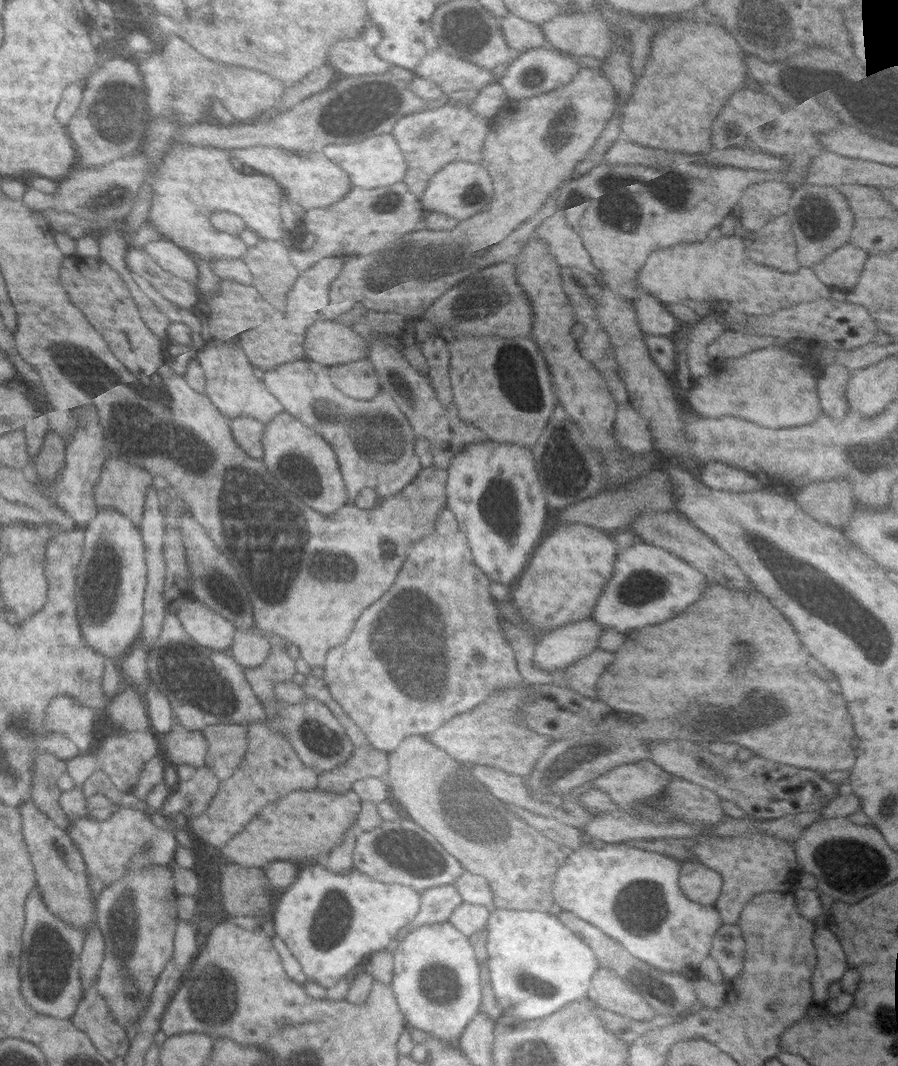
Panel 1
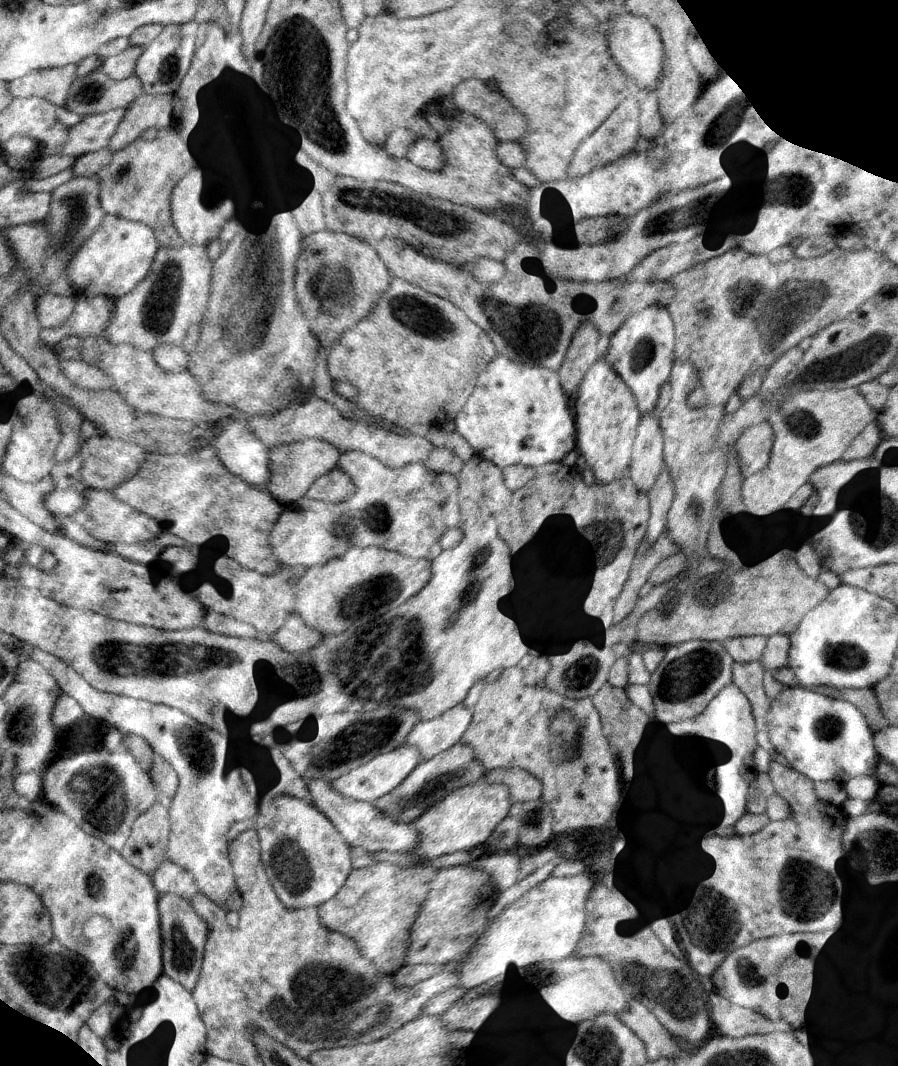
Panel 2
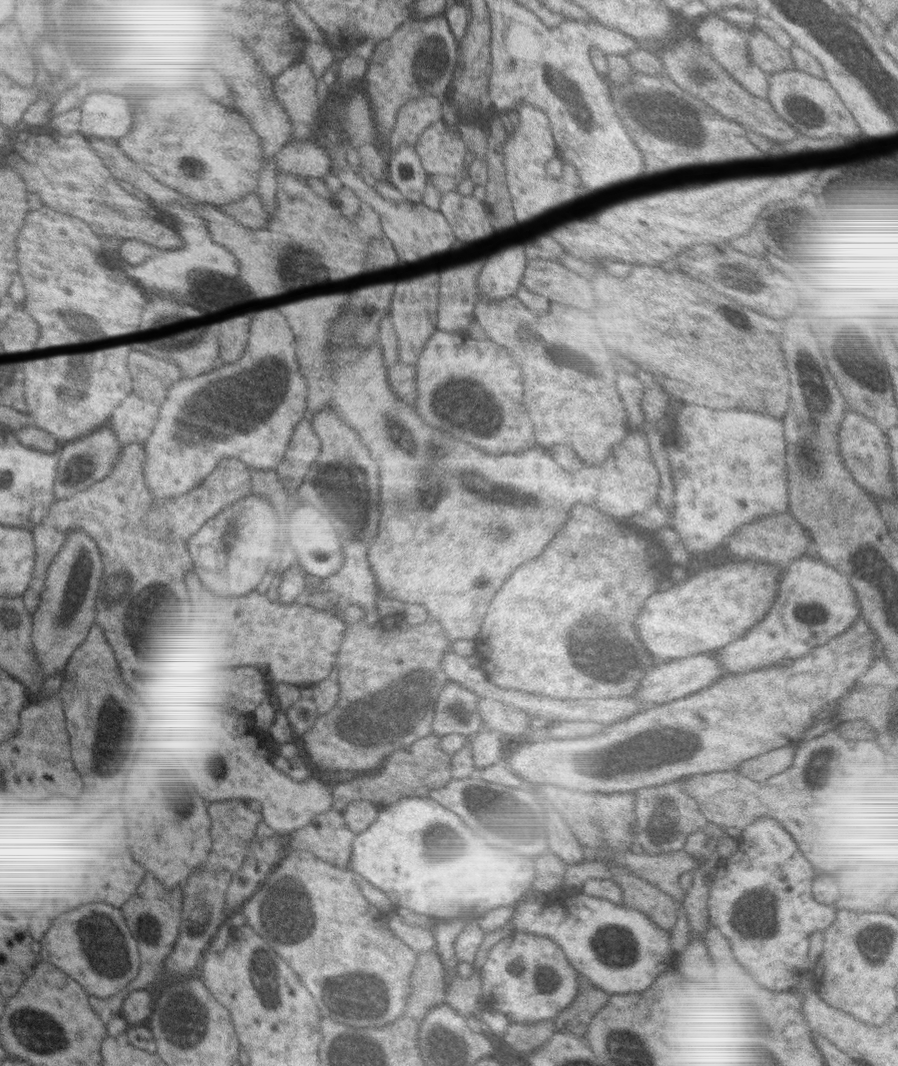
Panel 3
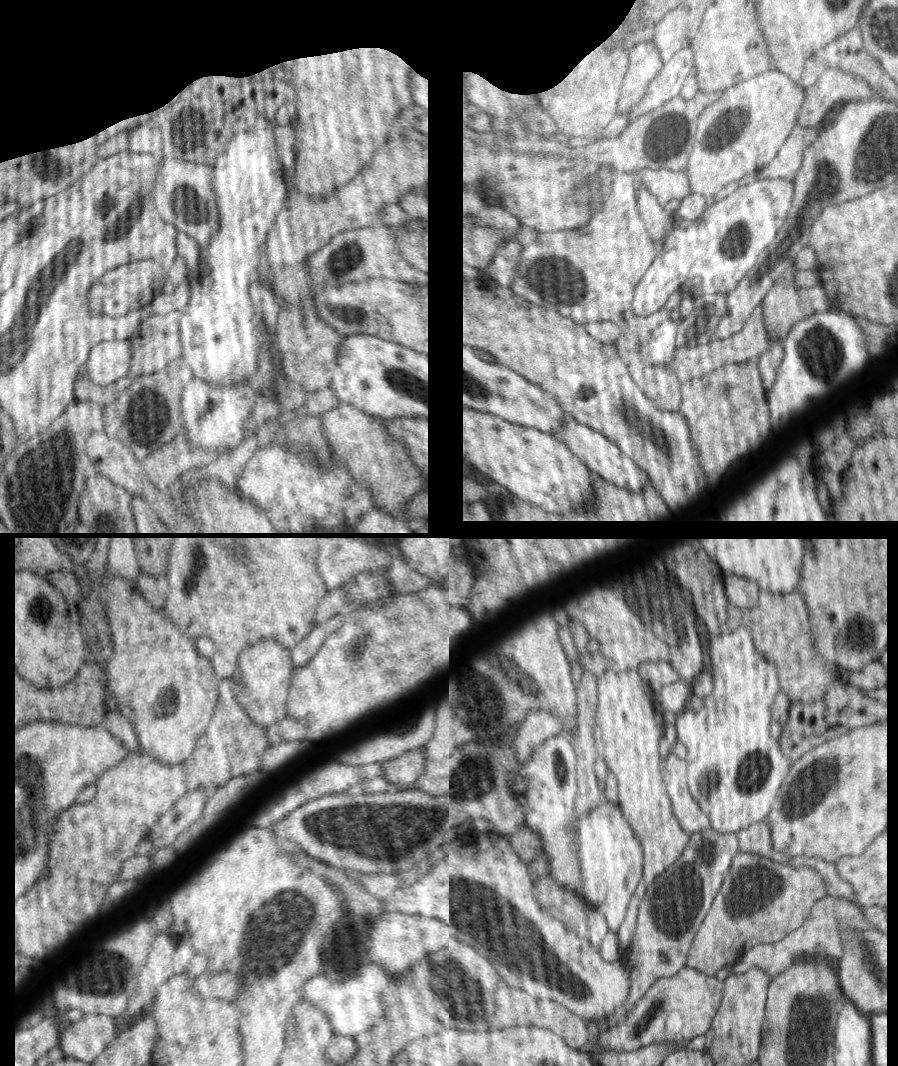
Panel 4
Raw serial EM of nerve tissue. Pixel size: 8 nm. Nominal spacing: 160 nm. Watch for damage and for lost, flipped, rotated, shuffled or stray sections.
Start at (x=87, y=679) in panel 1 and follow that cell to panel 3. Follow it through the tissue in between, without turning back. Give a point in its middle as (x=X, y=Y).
(x=144, y=605)

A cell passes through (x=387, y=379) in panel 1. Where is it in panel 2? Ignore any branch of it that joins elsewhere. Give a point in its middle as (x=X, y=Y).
(x=313, y=416)

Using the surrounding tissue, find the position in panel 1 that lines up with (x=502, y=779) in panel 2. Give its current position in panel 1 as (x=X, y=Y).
(x=223, y=737)

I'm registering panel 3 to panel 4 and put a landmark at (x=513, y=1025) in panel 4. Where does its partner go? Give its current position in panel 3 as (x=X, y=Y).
(x=135, y=373)

